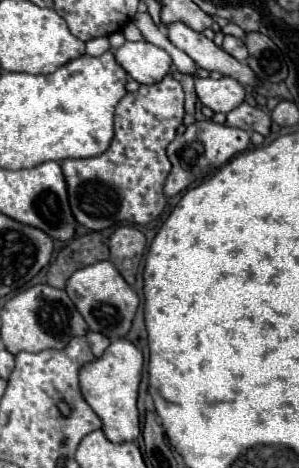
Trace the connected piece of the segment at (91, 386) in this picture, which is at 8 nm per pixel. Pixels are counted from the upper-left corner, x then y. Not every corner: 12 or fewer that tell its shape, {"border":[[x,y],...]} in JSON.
{"border":[[117,339],[79,371],[113,443],[141,433],[141,351]]}

